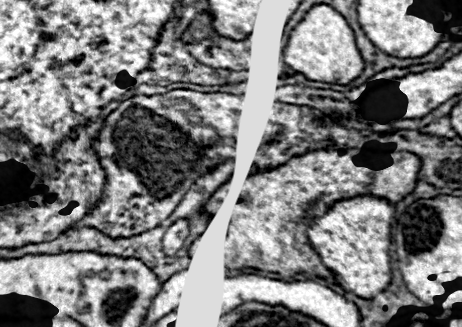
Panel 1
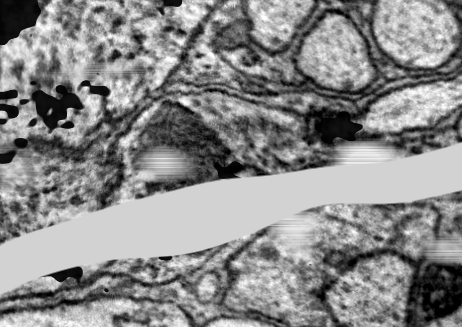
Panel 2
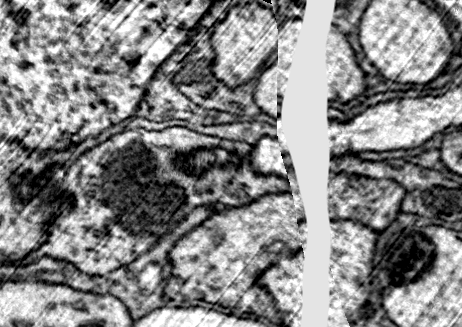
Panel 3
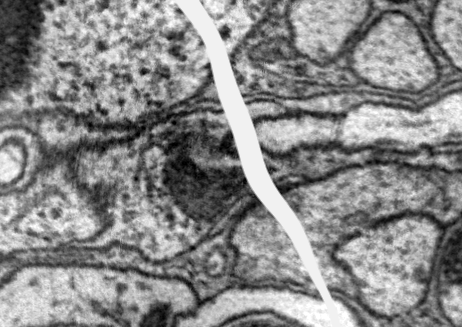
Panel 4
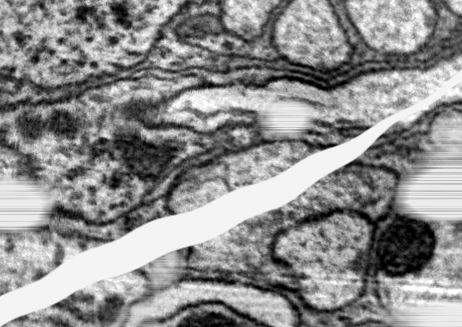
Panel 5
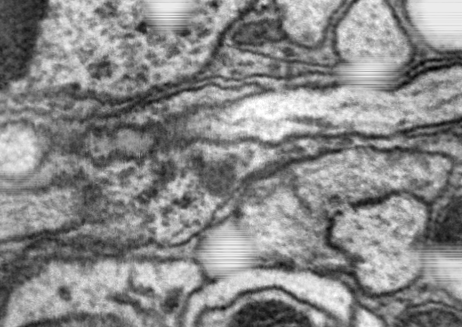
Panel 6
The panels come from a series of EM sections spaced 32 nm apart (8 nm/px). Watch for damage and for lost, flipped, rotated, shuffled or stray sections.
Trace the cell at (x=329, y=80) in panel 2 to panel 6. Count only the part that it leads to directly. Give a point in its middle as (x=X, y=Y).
(x=369, y=37)

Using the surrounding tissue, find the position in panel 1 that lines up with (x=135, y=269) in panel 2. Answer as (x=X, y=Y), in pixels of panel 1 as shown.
(x=103, y=225)

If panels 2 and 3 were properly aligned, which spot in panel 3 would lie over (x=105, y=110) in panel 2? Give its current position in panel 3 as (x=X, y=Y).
(x=69, y=130)

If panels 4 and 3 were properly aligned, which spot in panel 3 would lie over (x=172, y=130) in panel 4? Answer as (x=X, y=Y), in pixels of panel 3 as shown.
(x=111, y=148)

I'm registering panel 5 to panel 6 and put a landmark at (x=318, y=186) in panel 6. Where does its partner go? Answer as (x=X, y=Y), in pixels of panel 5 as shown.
(x=249, y=176)

